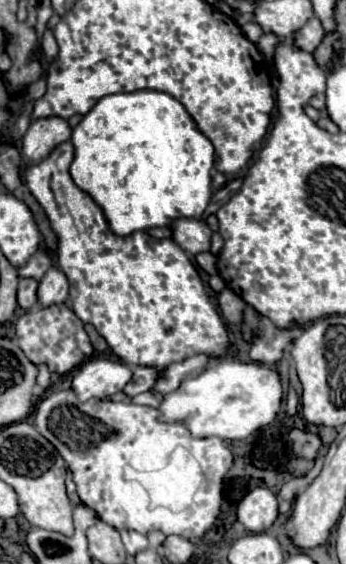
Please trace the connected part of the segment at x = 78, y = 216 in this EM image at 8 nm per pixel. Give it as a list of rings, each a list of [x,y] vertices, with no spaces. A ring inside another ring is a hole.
[[[65,141],[57,145],[53,153],[39,165],[29,165],[25,171],[25,181],[29,191],[45,209],[51,227],[59,237],[57,261],[69,279],[69,295],[75,315],[83,323],[93,323],[111,351],[127,365],[165,367],[169,363],[179,363],[191,357],[191,347],[193,353],[205,353],[209,359],[223,357],[229,349],[229,331],[215,305],[207,299],[205,287],[187,253],[171,239],[153,239],[143,231],[131,233],[127,237],[111,233],[97,203],[73,183],[69,175],[71,161],[73,145],[71,141]]]

